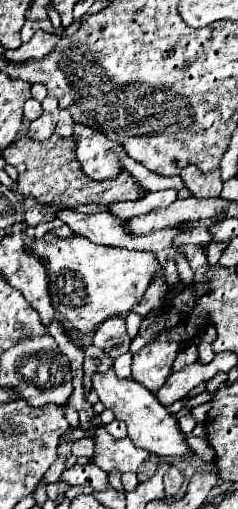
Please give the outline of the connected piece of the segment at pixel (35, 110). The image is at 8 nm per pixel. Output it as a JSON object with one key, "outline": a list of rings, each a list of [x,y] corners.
{"outline":[[[28,99],[26,105],[24,105],[24,117],[26,117],[28,121],[34,121],[34,119],[40,117],[40,115],[42,115],[42,105],[40,105],[40,101]]]}

